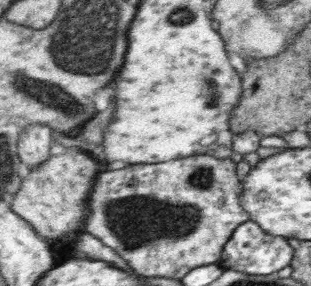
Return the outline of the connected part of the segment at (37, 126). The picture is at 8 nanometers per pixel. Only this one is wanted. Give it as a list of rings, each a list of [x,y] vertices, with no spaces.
[[[31,123],[21,131],[17,143],[17,155],[25,170],[35,169],[49,157],[52,135],[53,131],[43,123]]]

